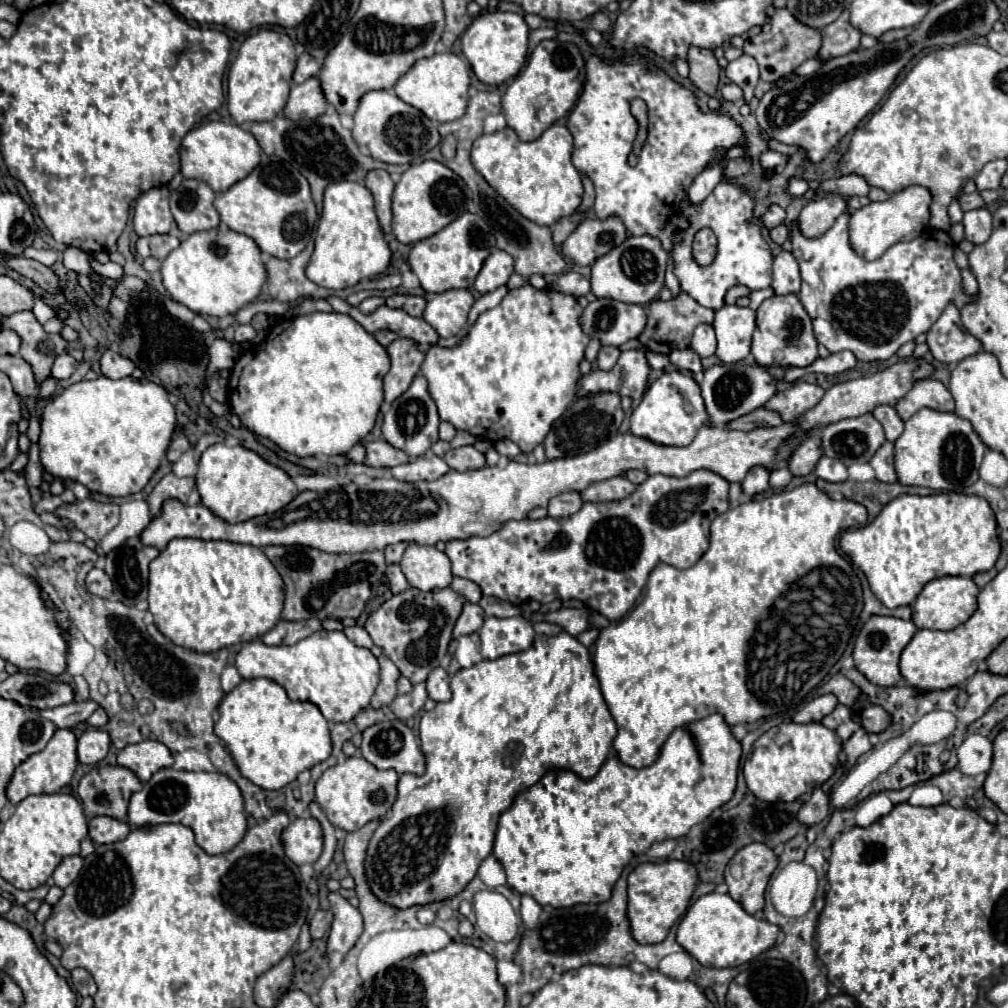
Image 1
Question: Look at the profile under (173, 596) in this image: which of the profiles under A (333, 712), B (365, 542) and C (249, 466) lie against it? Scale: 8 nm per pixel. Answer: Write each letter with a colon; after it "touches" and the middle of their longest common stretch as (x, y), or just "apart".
A: touches (249, 640)
B: touches (210, 540)
C: apart

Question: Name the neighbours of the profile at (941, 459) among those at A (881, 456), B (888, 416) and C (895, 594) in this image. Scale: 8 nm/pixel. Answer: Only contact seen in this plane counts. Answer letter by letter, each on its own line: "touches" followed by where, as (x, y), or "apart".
A: touches (893, 462)
B: touches (901, 433)
C: touches (951, 491)

